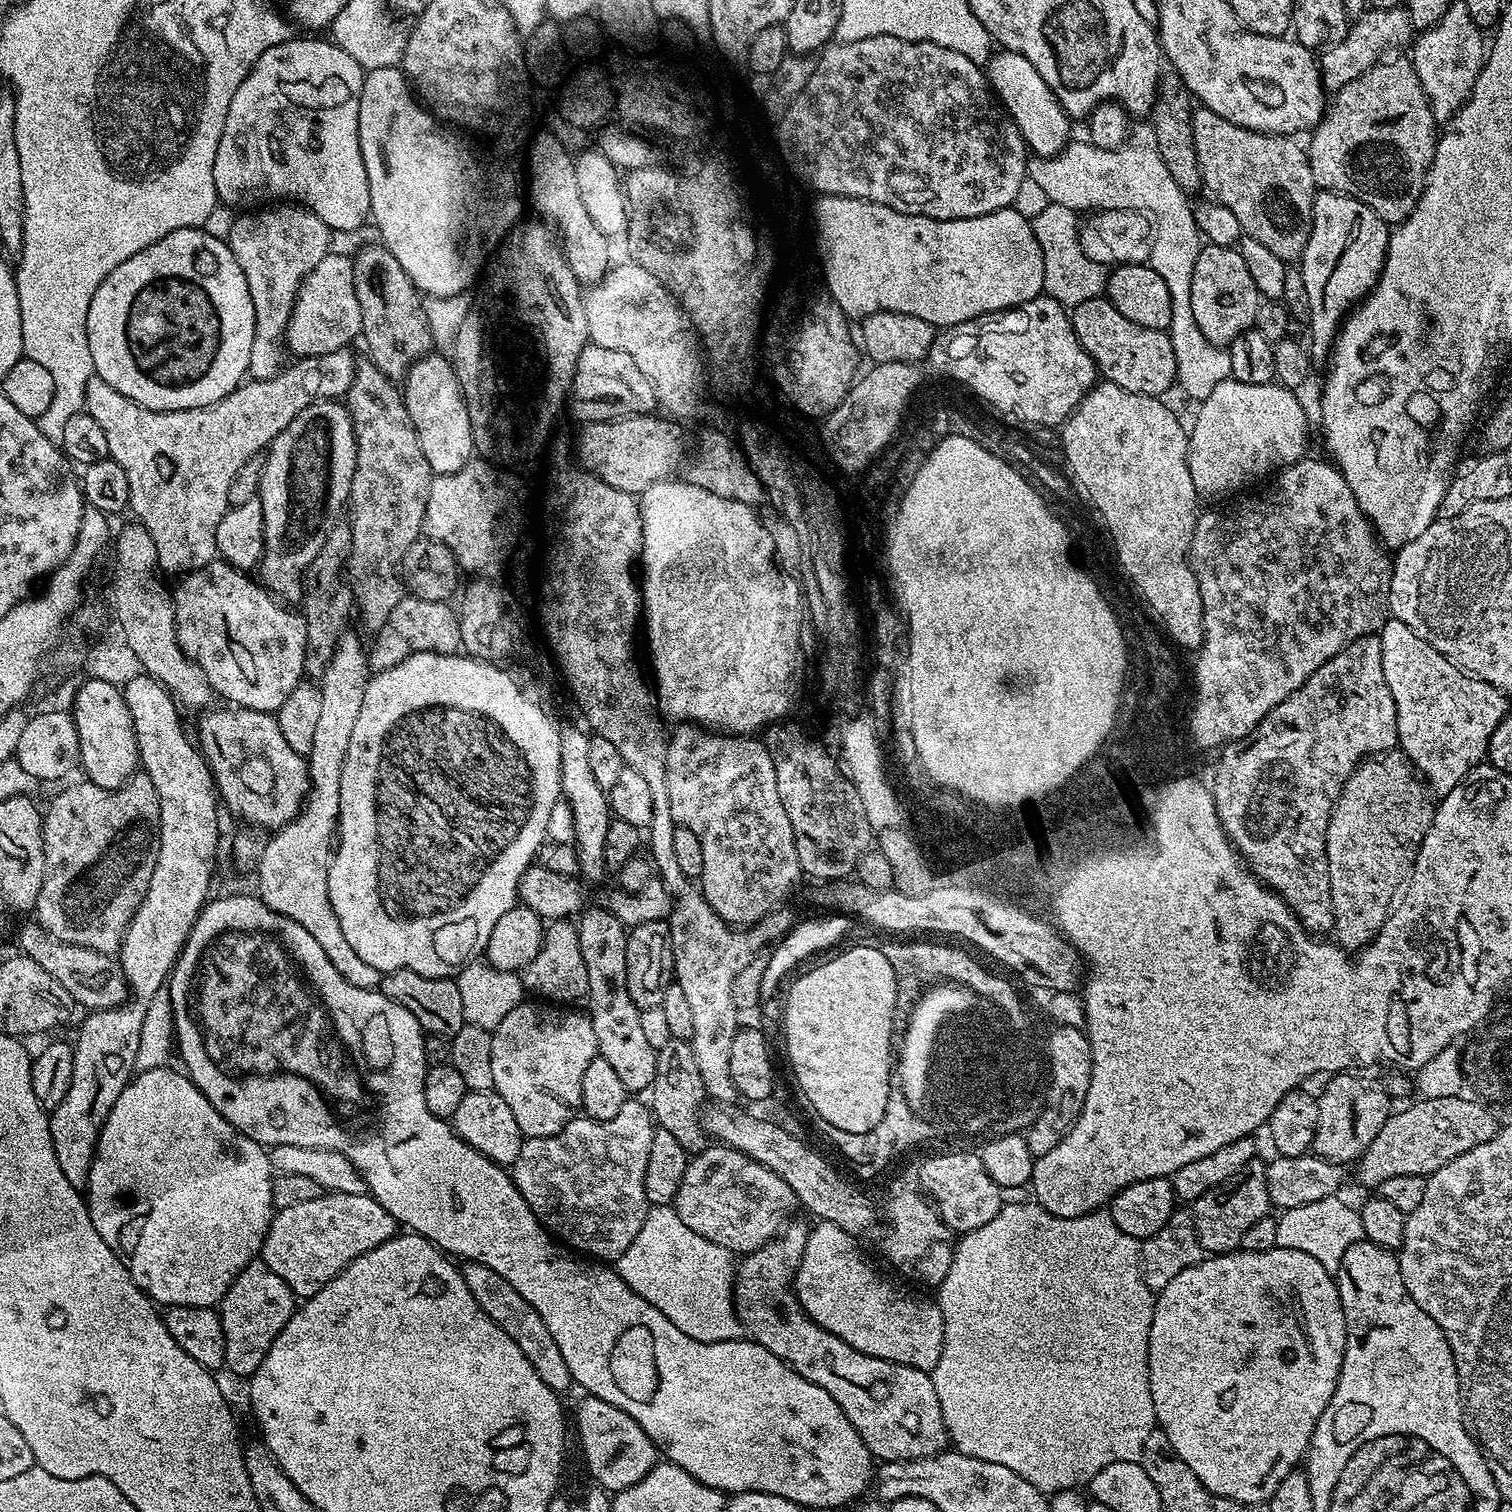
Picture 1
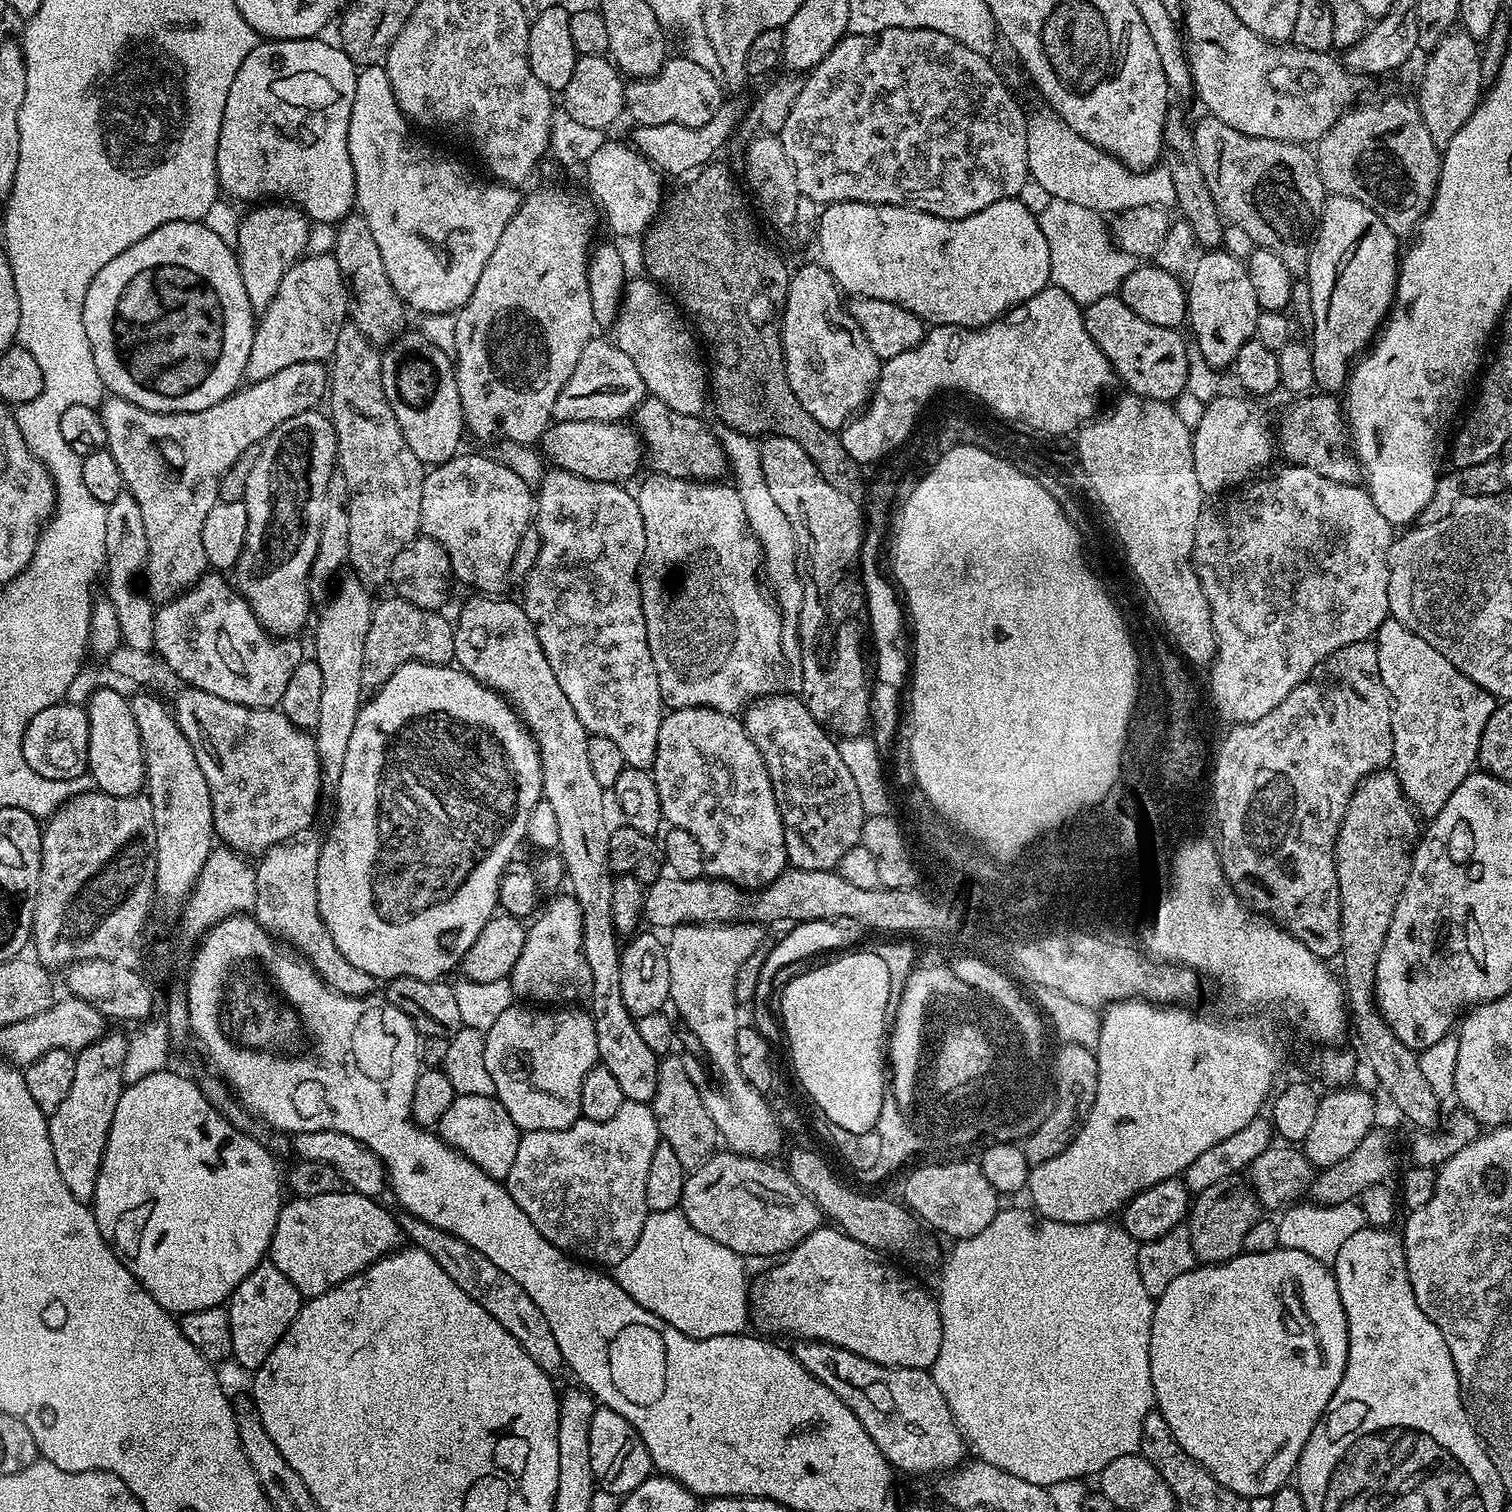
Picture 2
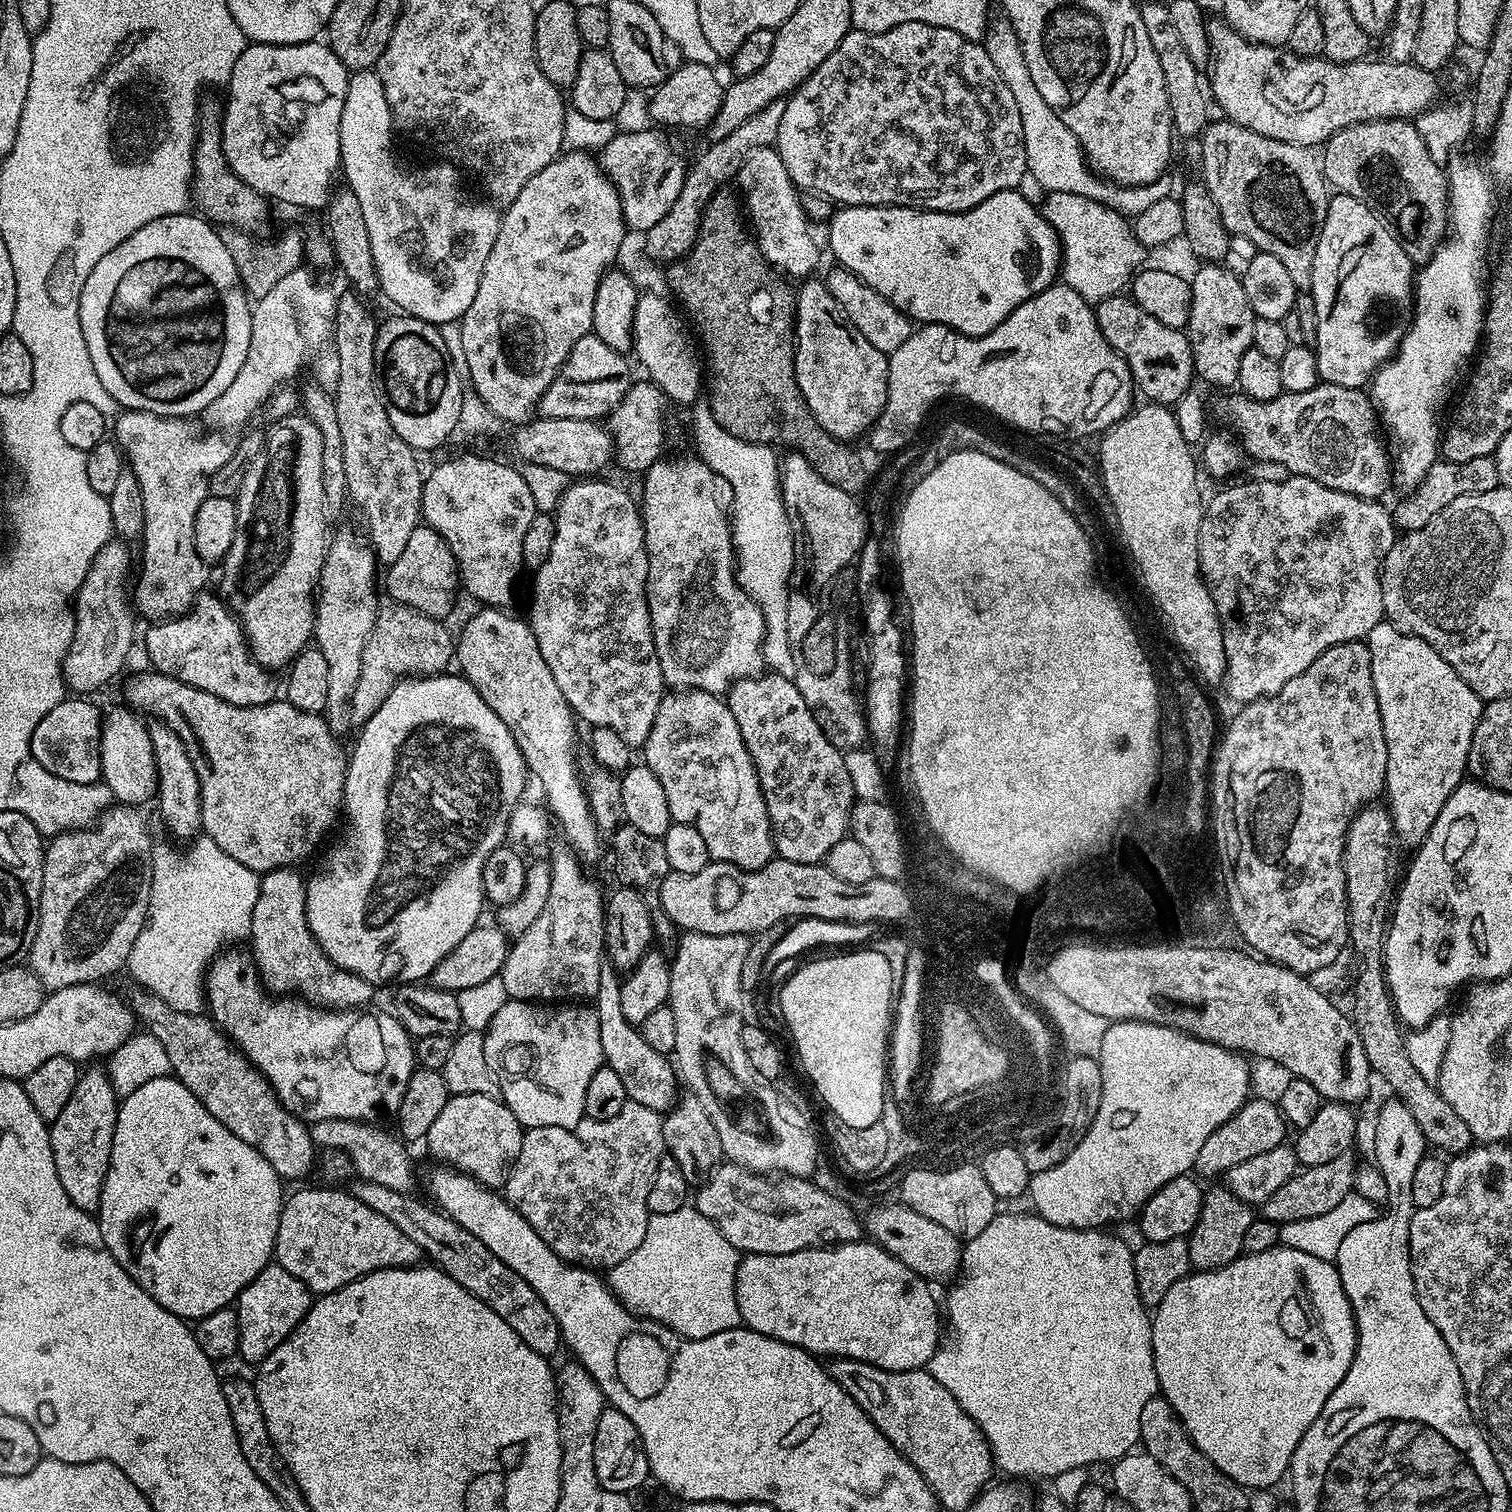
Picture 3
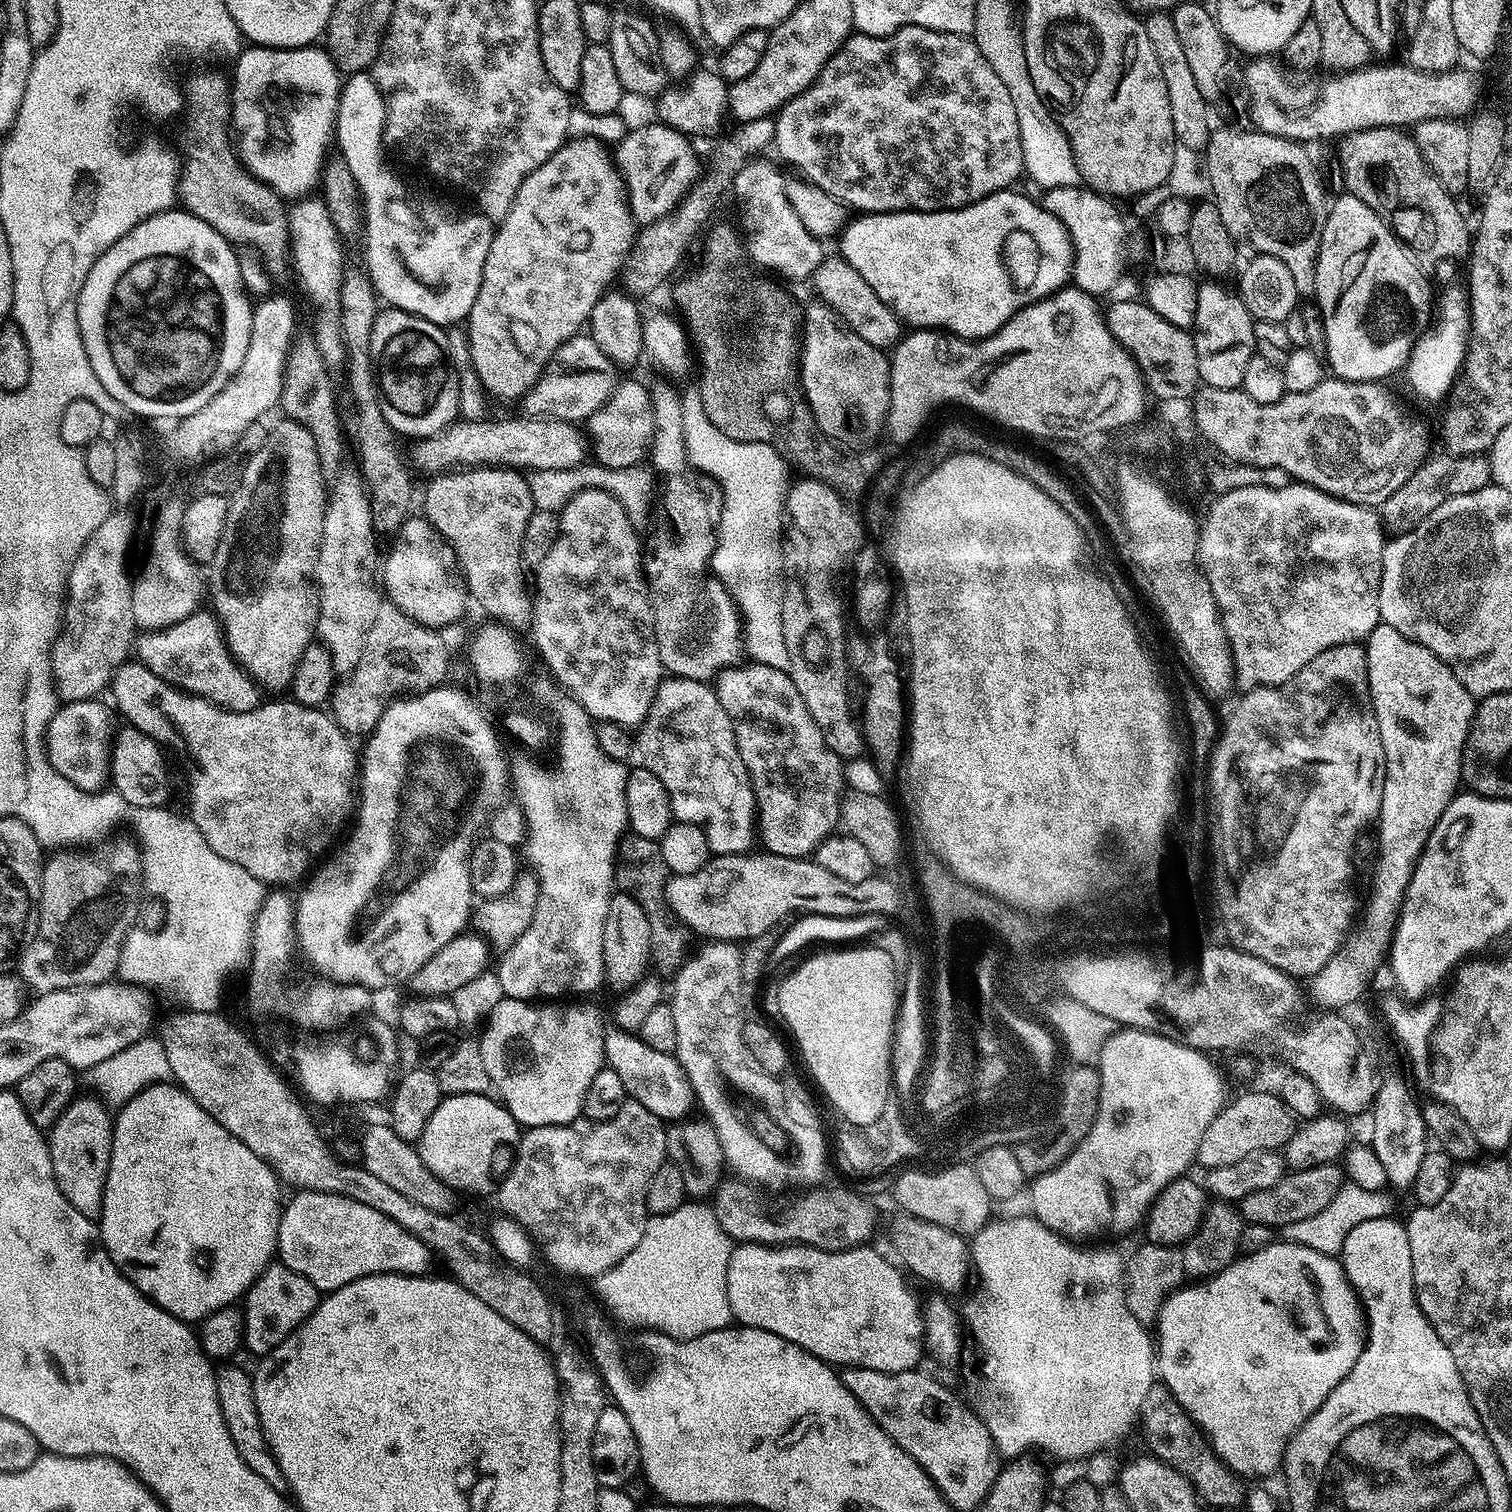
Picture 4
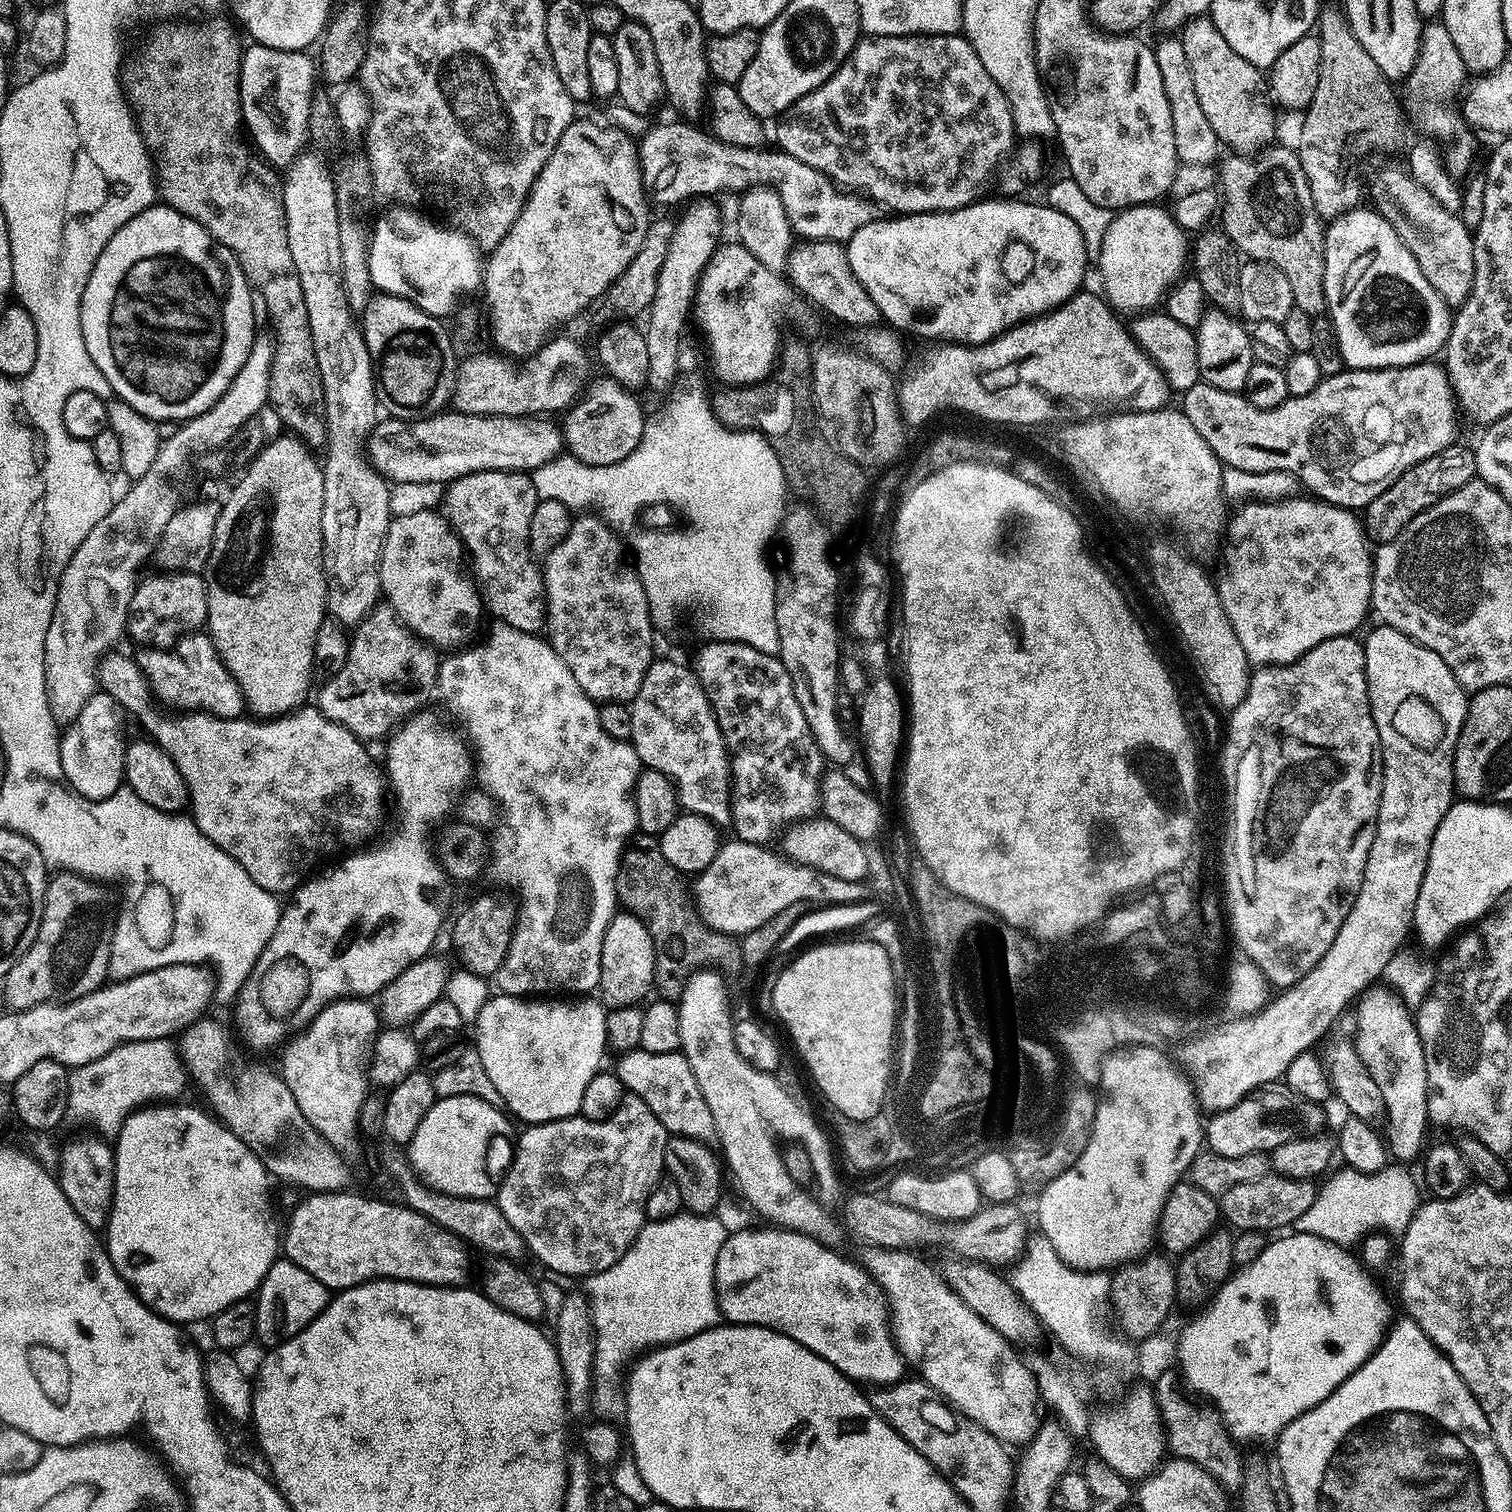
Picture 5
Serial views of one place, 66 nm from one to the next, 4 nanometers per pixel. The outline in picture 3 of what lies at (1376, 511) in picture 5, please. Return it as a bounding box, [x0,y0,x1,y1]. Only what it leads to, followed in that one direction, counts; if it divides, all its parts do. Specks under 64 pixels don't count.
[1394,456,1501,533]

